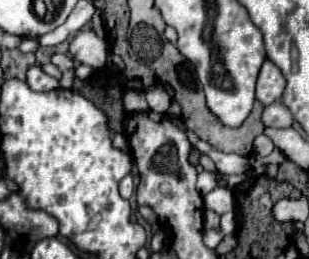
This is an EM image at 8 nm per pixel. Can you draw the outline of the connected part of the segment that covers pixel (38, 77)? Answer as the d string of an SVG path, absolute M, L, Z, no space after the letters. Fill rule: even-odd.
M32 66L28 70L28 84L36 92L48 92L48 90L56 90L60 86L58 80L52 78L52 76L48 76L46 72L42 72L40 66Z

